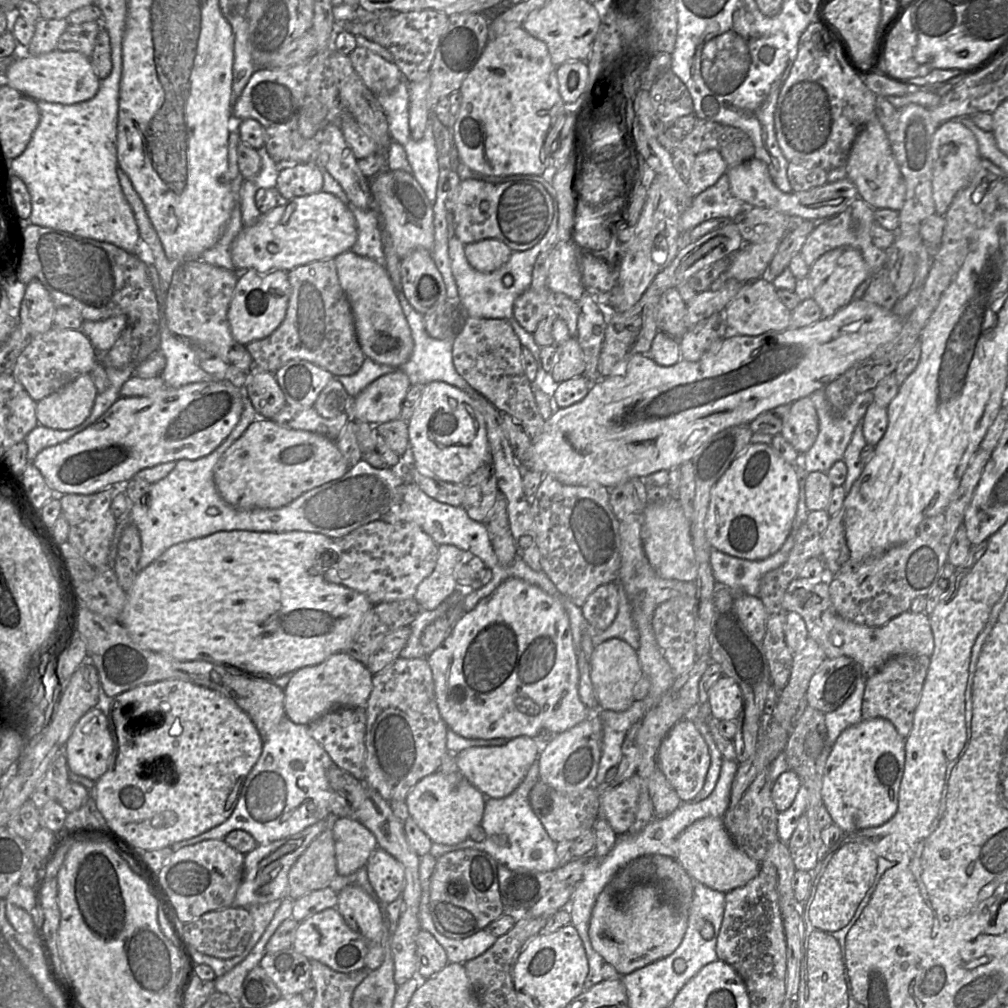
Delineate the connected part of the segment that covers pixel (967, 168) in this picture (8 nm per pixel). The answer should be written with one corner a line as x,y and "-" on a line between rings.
958,120
940,124
931,141
932,152
932,197
935,213
944,216
956,194
967,185
974,174
981,156
975,135

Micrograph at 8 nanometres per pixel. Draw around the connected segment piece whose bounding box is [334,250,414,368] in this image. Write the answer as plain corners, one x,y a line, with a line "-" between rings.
351,250
334,258
340,285
350,304
357,339
372,361
400,368
410,358
414,341
386,267

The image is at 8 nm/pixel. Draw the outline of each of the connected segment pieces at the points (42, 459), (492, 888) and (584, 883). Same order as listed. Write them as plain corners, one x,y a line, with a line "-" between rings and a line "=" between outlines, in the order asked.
226,380
197,382
180,388
166,387
150,396
119,397
93,424
68,440
43,449
32,463
57,496
93,494
109,486
123,486
140,470
166,462
196,460
207,456
237,425
243,407
243,389
=
466,848
436,858
430,881
429,910
436,929
454,939
485,929
503,914
497,862
486,852
=
723,758
720,776
713,792
704,800
685,801
665,818
654,817
644,829
638,833
623,833
616,835
616,841
611,851
603,858
597,858
592,854
587,857
586,865
582,879
575,885
574,891
568,902
568,912
570,913
571,924
577,930
579,937
583,943
585,954
588,961
588,973
583,985
583,991
588,990
595,984
603,980
602,966
604,959
592,947
588,929
591,918
592,909
597,897
604,887
612,880
612,878
621,869
626,867
632,861
638,858
649,858
655,854
665,855
675,859
676,857
676,840
680,834
695,821
705,817
722,818
729,808
730,792
733,779
738,770
739,764
736,761
725,760

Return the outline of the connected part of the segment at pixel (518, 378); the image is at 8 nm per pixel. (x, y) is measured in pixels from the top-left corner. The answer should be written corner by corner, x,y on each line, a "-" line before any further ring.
465,317
452,342
453,364
458,374
502,413
517,420
533,441
542,433
545,420
525,374
521,351
521,342
505,319

